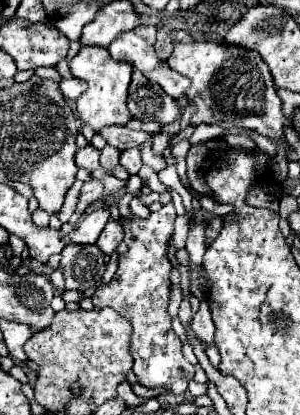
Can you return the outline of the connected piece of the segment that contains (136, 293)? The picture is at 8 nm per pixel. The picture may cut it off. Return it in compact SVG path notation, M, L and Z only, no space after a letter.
M172 201L162 205L160 211L150 213L148 219L134 217L126 223L124 241L128 243L128 253L118 257L118 271L114 279L96 289L92 301L96 307L112 307L122 317L130 319L134 333L130 353L134 357L134 373L144 387L166 387L174 395L188 389L188 379L194 377L194 365L190 365L182 355L182 341L172 329L172 319L168 315L170 301L170 271L172 265L166 257L166 241L174 231L176 211Z

